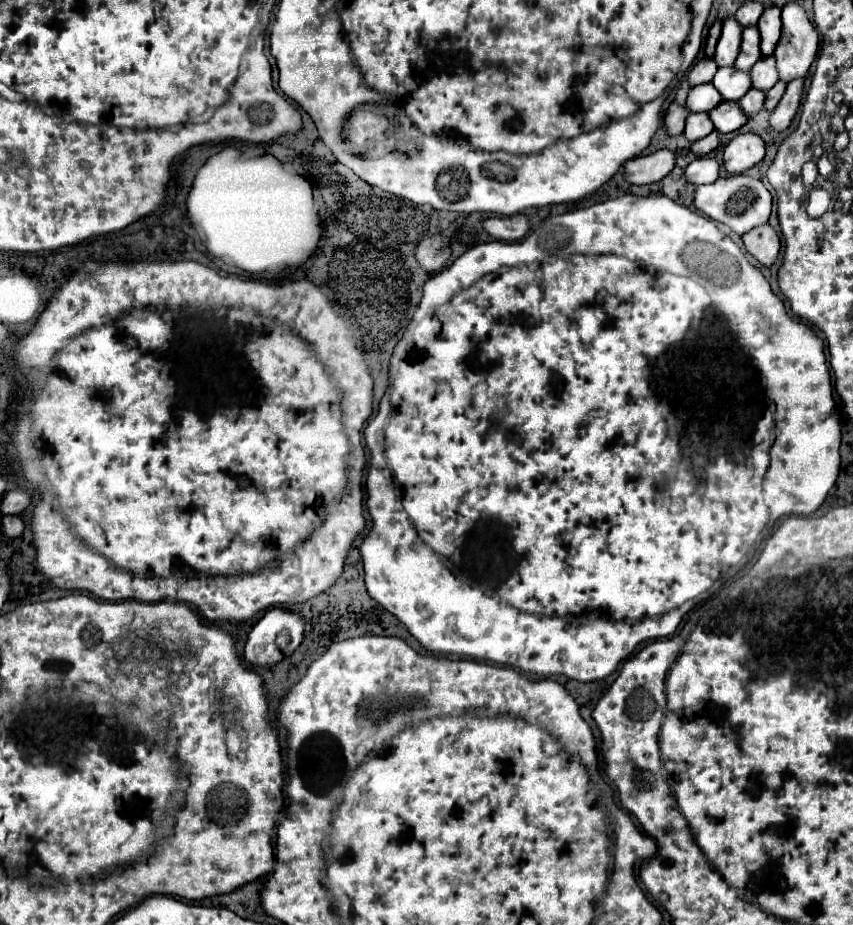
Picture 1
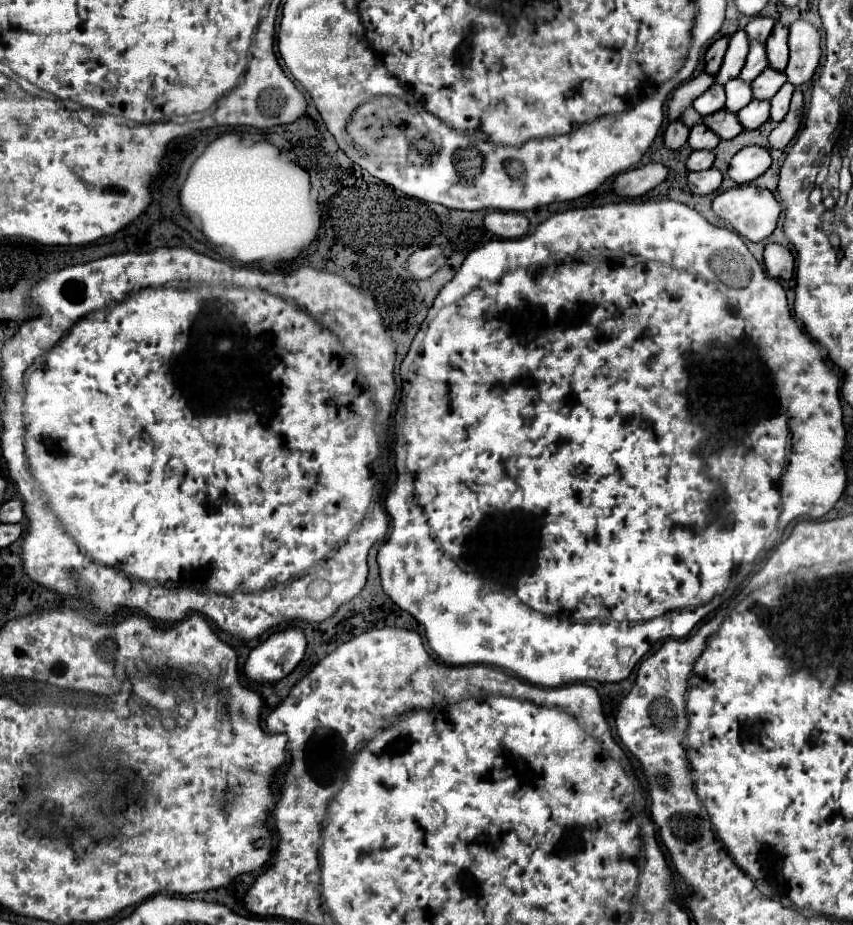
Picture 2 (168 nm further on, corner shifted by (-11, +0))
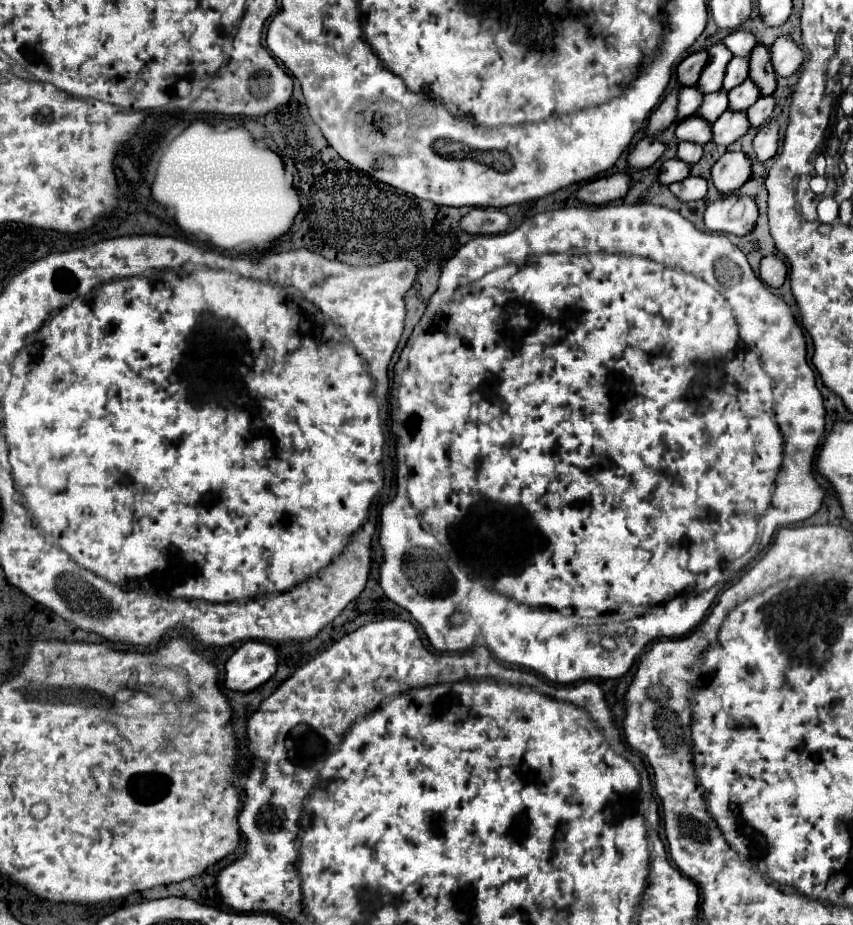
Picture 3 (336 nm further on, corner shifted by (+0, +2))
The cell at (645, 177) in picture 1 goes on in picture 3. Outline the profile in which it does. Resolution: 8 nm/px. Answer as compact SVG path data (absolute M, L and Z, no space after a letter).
M618 172L618 174L612 174L612 176L602 176L598 180L592 180L588 184L584 184L580 190L578 190L578 198L588 202L588 204L608 204L612 200L618 200L618 198L624 198L626 192L630 190L630 176L626 172Z

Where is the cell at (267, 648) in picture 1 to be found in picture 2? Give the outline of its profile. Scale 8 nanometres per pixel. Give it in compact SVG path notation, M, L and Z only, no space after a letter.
M299 628L271 634L251 650L243 674L251 682L279 682L301 662L305 646L307 640Z

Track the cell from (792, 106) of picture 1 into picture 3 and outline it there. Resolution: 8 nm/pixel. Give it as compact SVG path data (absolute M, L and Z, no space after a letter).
M772 120L772 122L758 128L758 134L754 138L754 152L756 152L756 158L760 162L764 162L776 154L778 140L780 140L778 130L780 130L778 120Z

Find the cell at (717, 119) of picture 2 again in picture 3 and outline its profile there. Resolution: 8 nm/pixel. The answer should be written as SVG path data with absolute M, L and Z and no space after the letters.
M688 116L688 120L680 120L676 126L676 138L678 140L690 140L698 144L706 144L712 138L712 124L704 120L702 116Z

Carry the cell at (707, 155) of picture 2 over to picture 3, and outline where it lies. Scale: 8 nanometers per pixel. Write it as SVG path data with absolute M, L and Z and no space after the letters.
M672 158L672 160L664 160L662 170L660 170L660 182L662 184L672 184L678 180L684 180L690 174L690 164L684 164L684 160L680 158Z

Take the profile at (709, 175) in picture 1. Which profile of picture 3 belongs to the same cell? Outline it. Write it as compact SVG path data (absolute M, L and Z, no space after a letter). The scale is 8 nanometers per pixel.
M688 176L676 184L668 186L682 202L702 200L706 196L706 180L702 176Z

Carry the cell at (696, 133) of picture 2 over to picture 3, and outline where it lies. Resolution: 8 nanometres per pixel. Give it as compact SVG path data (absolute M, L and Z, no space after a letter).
M678 142L678 158L688 164L696 164L702 158L702 146L692 142Z

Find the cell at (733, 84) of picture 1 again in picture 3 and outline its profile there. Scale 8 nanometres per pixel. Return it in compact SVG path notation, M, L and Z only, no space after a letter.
M718 90L718 92L704 96L704 102L702 102L698 114L702 118L706 118L708 122L716 122L720 118L720 114L726 110L728 110L728 92Z

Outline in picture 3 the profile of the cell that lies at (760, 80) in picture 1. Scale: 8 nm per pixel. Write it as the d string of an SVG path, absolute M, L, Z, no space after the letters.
M744 80L744 84L740 84L728 92L728 98L730 98L730 110L744 112L760 98L760 92L758 92L756 84L752 84L750 80Z

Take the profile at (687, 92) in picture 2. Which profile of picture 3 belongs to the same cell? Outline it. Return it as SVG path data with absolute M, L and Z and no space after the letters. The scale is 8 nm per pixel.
M680 84L660 102L660 106L652 112L648 120L648 134L646 136L658 136L658 132L664 132L672 122L676 122L676 104L678 104L678 90Z

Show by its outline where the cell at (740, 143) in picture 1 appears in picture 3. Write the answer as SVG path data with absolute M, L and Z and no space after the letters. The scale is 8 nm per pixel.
M726 152L712 166L712 182L718 192L734 192L752 176L752 160L744 152Z

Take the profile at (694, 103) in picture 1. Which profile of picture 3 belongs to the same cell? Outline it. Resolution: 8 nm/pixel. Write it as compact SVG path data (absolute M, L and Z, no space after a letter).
M684 86L680 88L678 96L678 120L684 120L688 116L694 116L704 100L704 94L698 90L698 86Z

